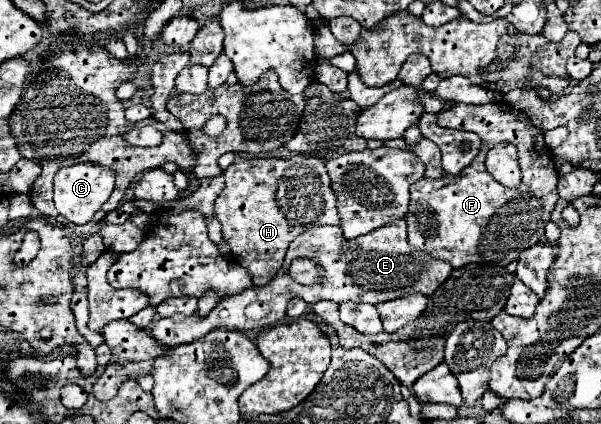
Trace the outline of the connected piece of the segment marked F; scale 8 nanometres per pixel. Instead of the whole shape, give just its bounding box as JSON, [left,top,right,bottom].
[405,104,559,268]

